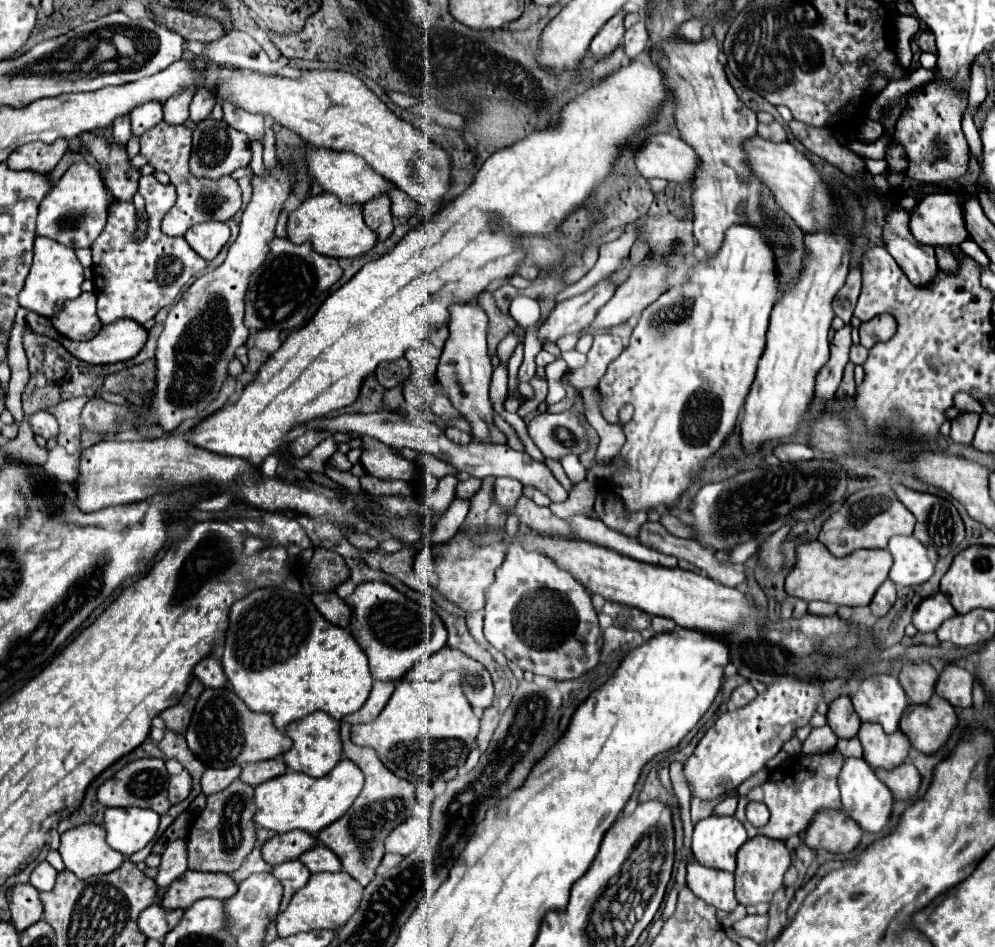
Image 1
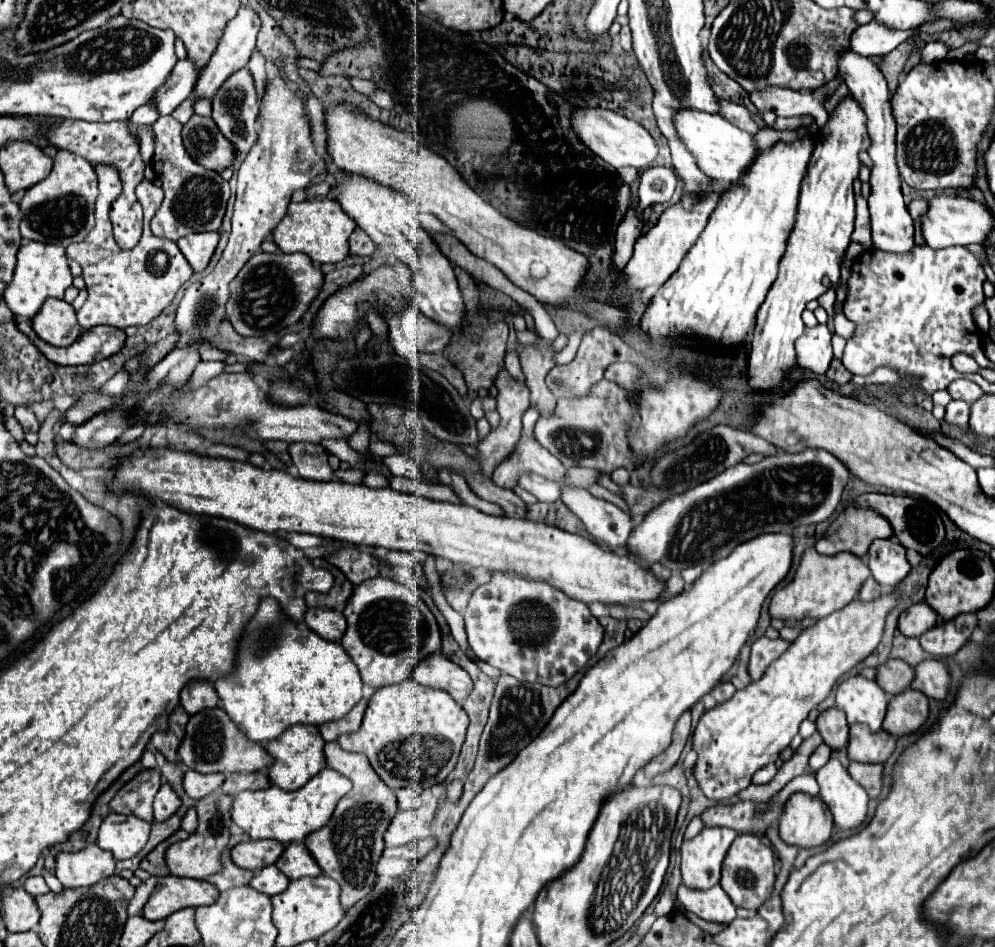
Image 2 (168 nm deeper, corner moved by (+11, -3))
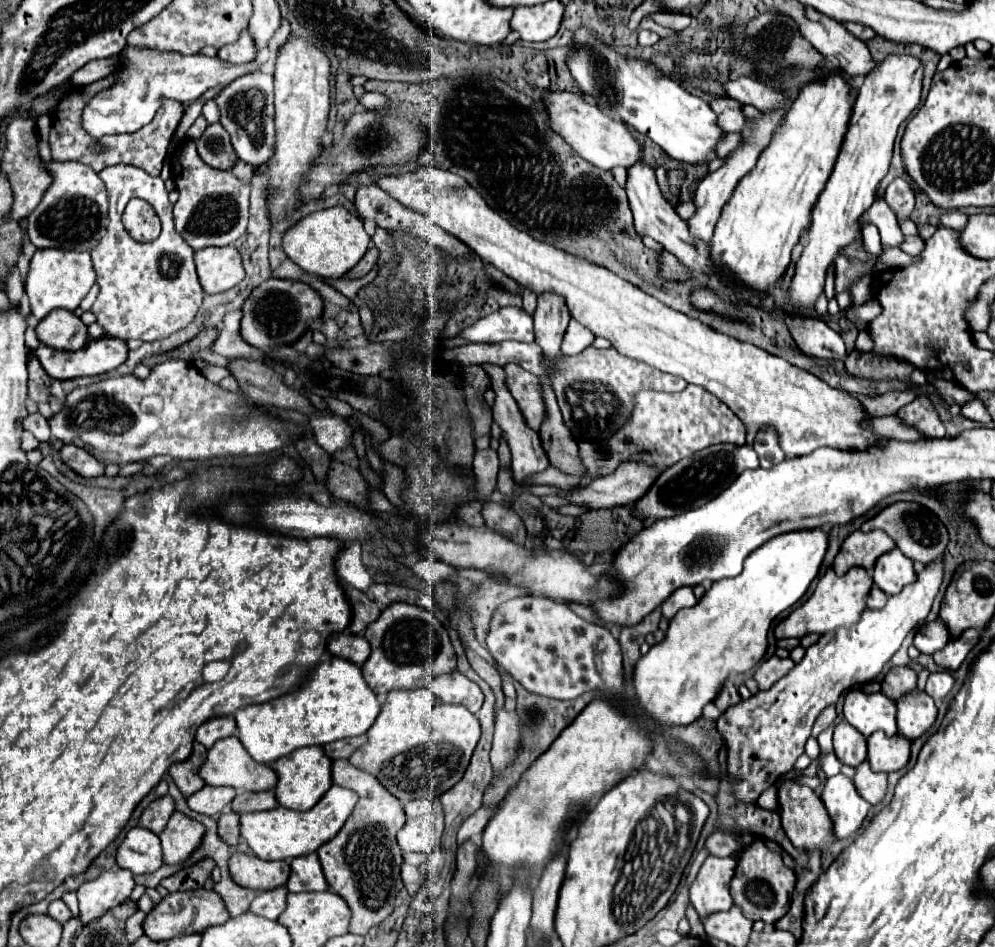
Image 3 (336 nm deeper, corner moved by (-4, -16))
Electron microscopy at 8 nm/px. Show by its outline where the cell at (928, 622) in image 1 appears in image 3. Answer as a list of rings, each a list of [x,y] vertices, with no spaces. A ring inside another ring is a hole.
[[[937,618],[937,620],[925,622],[917,628],[913,644],[919,652],[933,654],[935,650],[941,650],[949,642],[949,638],[951,638],[951,634],[949,634],[947,624],[943,624],[943,620]]]

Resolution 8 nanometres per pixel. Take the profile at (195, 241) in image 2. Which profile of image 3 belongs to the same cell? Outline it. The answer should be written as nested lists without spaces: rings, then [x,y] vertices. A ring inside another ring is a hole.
[[[235,246],[197,250],[195,264],[199,282],[207,294],[225,292],[237,286],[245,276],[241,256]]]

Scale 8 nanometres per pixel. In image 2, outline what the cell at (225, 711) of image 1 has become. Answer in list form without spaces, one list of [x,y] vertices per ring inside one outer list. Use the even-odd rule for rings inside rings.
[[[220,707],[204,709],[196,717],[190,717],[178,755],[186,767],[198,773],[254,773],[266,771],[272,765],[272,757],[266,753],[266,749],[258,743],[248,743],[248,739],[244,739],[244,735],[232,727],[232,719],[228,719]]]

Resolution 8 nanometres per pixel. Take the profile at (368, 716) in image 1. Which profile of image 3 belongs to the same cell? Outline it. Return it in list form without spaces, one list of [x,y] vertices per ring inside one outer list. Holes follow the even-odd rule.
[[[357,736],[357,738],[347,738],[347,740],[335,740],[325,748],[325,754],[331,758],[331,760],[337,760],[337,758],[349,758],[357,748],[361,748],[363,744],[367,742],[367,736]]]

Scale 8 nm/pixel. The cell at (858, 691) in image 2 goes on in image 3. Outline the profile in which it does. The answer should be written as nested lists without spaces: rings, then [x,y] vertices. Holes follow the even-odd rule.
[[[849,690],[843,714],[845,720],[865,738],[877,730],[883,730],[887,736],[897,734],[897,706],[881,692],[867,694],[863,690]]]

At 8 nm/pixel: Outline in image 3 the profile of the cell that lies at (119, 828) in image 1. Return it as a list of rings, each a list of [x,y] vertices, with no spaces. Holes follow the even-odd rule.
[[[141,826],[131,828],[117,850],[117,864],[133,874],[155,872],[163,864],[159,836]]]

